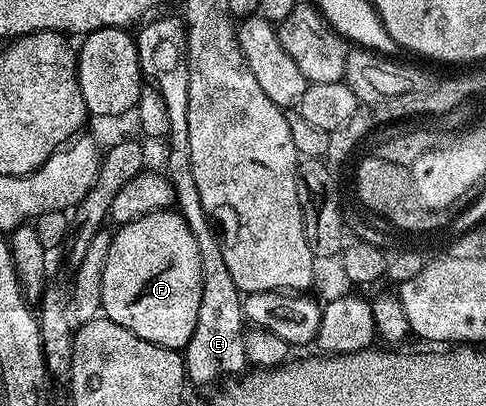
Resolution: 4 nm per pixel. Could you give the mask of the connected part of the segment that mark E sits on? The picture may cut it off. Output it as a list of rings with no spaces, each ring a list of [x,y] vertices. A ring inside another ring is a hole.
[[[166,16],[148,23],[136,34],[139,50],[139,64],[143,79],[152,85],[166,103],[170,130],[166,139],[168,145],[168,170],[166,177],[176,192],[175,209],[184,217],[194,240],[198,240],[198,256],[202,256],[202,304],[198,304],[198,324],[194,324],[194,336],[190,336],[184,347],[184,373],[187,381],[196,386],[208,386],[219,380],[223,374],[245,373],[248,357],[244,347],[246,319],[242,291],[234,284],[226,259],[222,257],[220,235],[208,219],[198,196],[198,184],[194,184],[194,172],[190,159],[189,138],[189,68],[187,42],[183,21]]]

